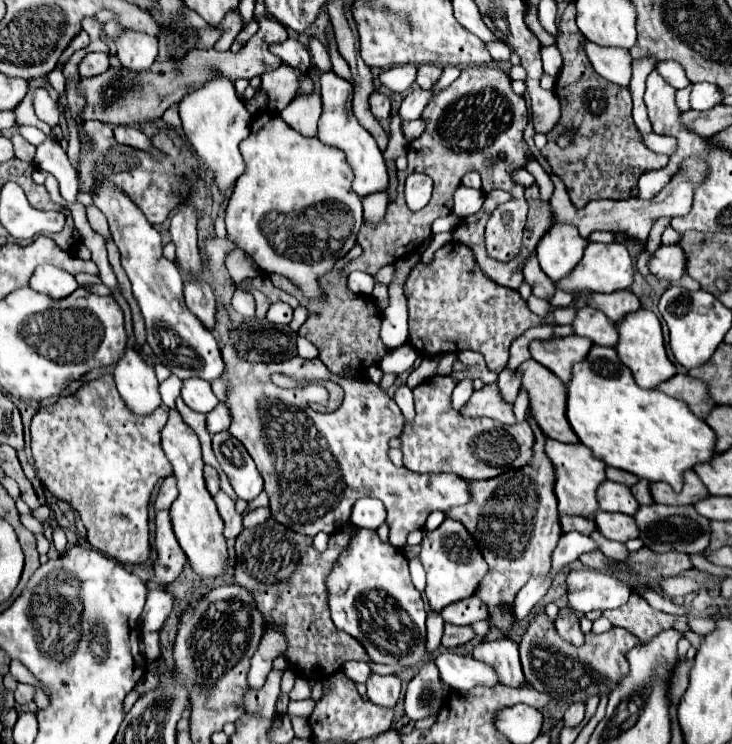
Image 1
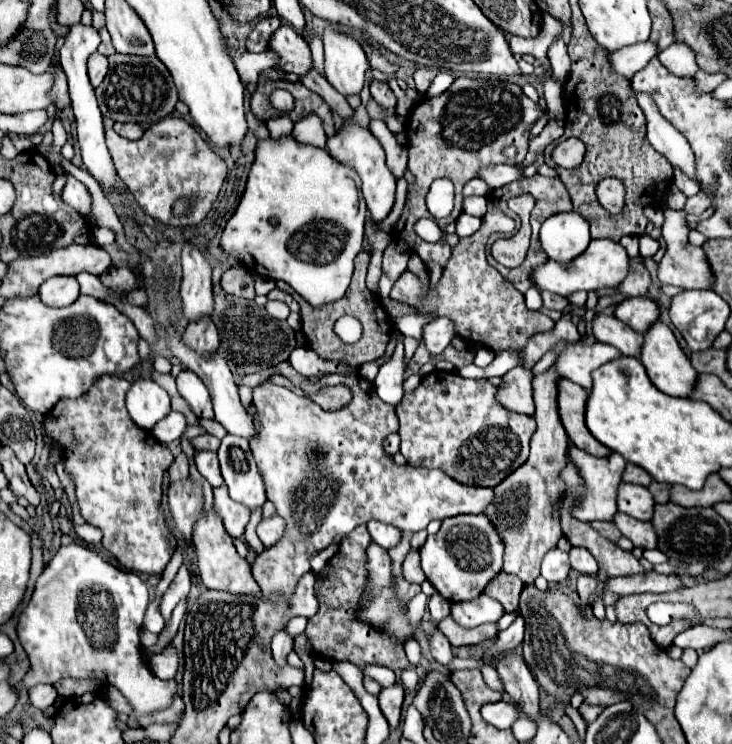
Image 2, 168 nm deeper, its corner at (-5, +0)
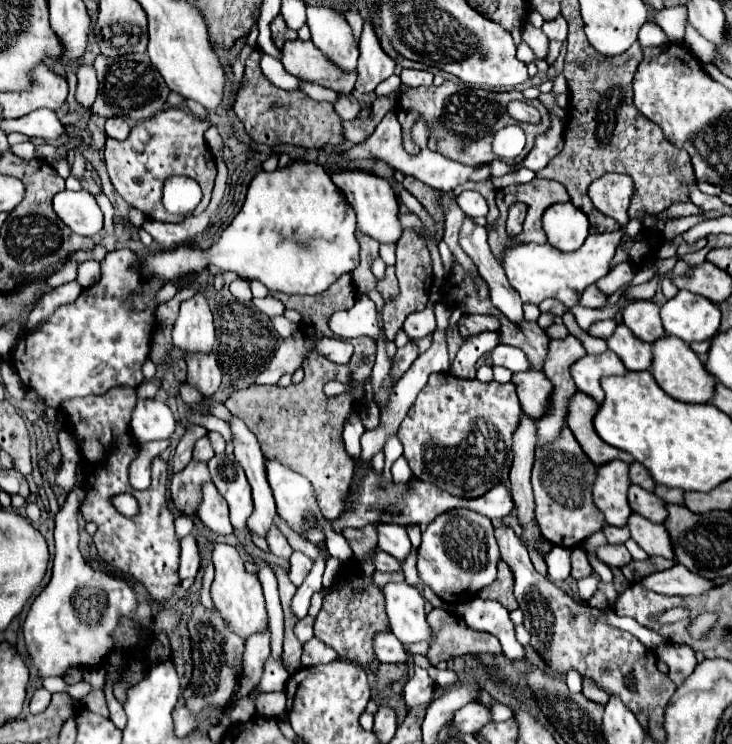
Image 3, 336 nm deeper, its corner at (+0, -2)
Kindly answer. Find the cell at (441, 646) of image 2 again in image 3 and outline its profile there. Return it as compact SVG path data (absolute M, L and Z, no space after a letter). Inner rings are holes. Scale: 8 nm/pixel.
M388 582L382 588L392 634L404 644L430 640L430 626L424 612L424 596L406 582Z

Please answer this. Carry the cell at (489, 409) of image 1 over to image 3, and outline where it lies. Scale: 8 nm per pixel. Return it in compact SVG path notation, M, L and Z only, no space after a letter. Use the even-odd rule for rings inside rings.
M534 370L516 372L512 376L512 382L516 382L522 410L532 418L540 420L550 408L550 398L554 390L552 382L546 378L544 372L534 372Z

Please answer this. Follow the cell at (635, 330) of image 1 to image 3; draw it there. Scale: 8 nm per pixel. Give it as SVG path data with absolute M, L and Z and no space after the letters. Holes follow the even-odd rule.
M666 334L664 338L656 340L652 348L654 348L652 374L654 374L656 382L658 382L658 386L666 394L670 394L672 398L676 398L680 402L692 402L692 404L706 404L706 402L712 400L716 380L708 374L708 370L700 362L700 358L692 352L692 348L686 342Z

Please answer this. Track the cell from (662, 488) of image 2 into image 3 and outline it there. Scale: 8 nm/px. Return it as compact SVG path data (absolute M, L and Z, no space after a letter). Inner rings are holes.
M658 484L654 494L658 494L658 498L662 498L668 504L684 504L684 490L678 490L678 488L668 488Z

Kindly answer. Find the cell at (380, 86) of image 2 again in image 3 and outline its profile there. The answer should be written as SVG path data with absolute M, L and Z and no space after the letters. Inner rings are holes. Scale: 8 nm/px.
M364 20L364 30L360 36L360 58L358 58L358 80L356 94L372 92L382 80L394 74L394 60L382 50L374 26L370 20Z

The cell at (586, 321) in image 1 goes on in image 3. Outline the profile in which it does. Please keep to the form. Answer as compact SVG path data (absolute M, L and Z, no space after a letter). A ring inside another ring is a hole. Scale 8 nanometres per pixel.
M624 324L616 326L614 334L608 338L608 348L620 356L628 370L642 372L652 364L652 346L640 338L634 338Z

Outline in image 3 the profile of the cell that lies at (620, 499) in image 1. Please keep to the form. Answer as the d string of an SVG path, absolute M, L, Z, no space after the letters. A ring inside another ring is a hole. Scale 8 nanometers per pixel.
M632 484L628 490L628 502L630 502L632 512L642 514L644 518L648 518L652 522L664 522L668 516L666 502L636 484Z

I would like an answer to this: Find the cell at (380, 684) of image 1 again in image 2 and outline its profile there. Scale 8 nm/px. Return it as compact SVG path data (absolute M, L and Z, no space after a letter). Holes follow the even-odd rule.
M395 682L389 688L383 688L379 692L379 706L389 722L391 728L397 728L399 724L399 716L401 716L401 704L403 704L403 686L401 682Z

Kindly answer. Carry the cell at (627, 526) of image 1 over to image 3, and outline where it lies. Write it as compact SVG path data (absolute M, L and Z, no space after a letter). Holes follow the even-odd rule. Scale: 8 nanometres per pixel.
M632 514L628 520L628 528L632 540L636 540L648 556L662 556L674 560L674 548L670 544L670 534L664 524L656 524L648 518L642 518L640 514Z

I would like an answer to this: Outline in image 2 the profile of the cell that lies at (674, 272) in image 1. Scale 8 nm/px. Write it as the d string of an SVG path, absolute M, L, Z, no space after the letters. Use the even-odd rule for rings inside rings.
M699 192L697 196L691 196L687 200L687 208L685 210L664 210L664 224L661 234L663 240L667 242L667 252L659 262L659 270L657 276L661 280L661 284L671 284L671 286L679 286L679 288L705 288L707 284L711 284L711 270L707 268L707 258L705 252L697 246L691 246L687 242L687 222L685 222L685 214L697 214L709 208L709 200L703 192Z

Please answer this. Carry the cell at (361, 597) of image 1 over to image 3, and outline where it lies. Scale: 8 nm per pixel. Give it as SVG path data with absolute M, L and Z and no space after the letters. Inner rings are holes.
M380 550L380 552L376 552L376 570L382 570L382 572L400 572L402 564L394 556L390 556L390 554Z

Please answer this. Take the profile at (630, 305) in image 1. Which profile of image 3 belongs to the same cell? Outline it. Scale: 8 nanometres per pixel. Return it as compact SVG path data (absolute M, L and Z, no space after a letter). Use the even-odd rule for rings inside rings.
M632 300L622 310L622 322L644 342L654 344L666 334L660 320L660 308L650 300Z

